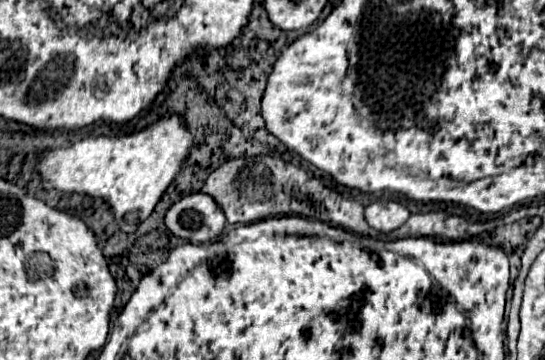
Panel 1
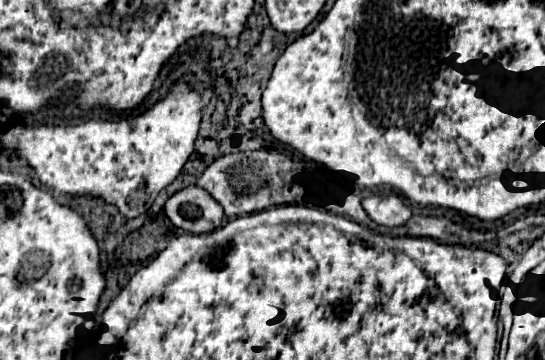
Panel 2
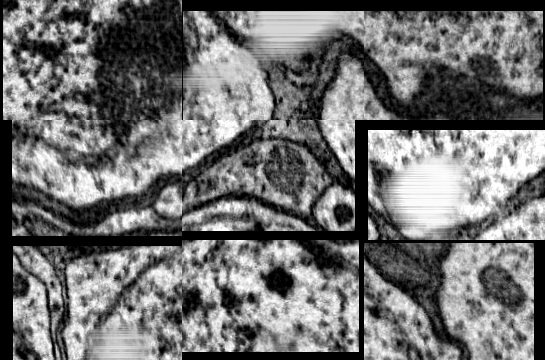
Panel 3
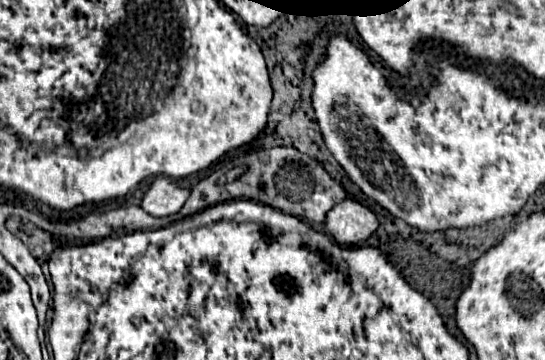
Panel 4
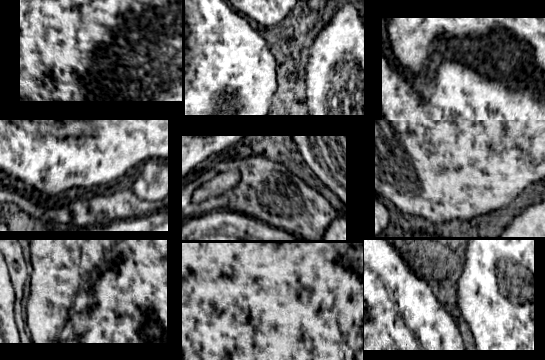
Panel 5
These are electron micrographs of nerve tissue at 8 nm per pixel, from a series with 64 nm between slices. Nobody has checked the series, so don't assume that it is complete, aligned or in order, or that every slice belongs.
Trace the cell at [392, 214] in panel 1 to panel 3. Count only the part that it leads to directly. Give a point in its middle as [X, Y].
[176, 201]

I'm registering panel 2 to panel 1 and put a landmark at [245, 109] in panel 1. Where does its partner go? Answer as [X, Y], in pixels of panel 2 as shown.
[241, 108]

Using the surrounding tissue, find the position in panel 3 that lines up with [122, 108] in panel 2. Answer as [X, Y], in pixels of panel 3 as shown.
[414, 113]

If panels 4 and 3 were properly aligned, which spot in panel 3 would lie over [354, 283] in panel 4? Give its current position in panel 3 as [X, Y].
[353, 276]

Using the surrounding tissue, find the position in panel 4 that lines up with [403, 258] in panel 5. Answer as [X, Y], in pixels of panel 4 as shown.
[408, 276]

